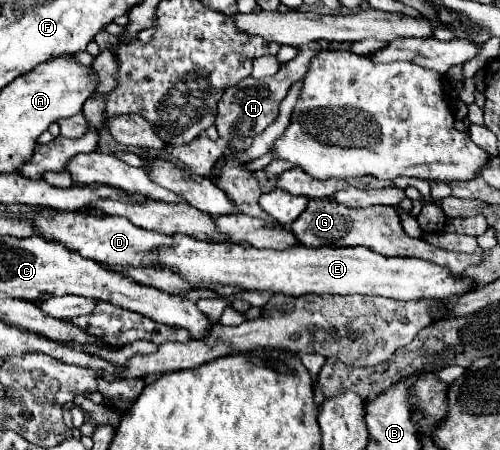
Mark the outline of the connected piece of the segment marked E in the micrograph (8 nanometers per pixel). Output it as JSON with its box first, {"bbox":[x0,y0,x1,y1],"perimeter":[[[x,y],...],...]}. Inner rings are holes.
{"bbox":[157,236,473,300],"perimeter":[[[173,236],[171,248],[157,250],[157,258],[173,268],[183,280],[195,288],[201,284],[225,284],[239,286],[243,290],[267,290],[275,294],[371,294],[395,300],[447,300],[473,290],[473,282],[465,276],[455,276],[449,270],[423,262],[419,258],[381,256],[373,250],[357,248],[307,248],[293,246],[289,250],[259,250],[253,246],[241,246],[233,242],[205,242],[191,236]]]}

